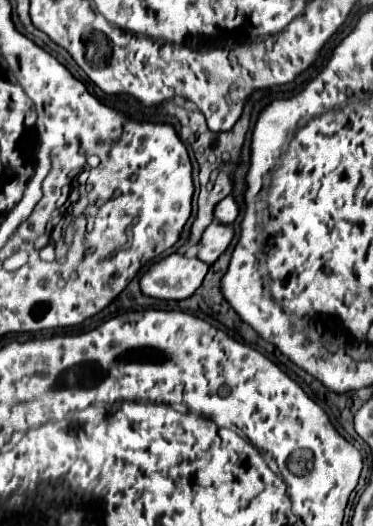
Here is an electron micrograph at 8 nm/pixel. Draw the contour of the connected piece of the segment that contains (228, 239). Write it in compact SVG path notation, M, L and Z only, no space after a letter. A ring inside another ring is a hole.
M212 223L202 239L200 239L200 251L198 251L198 259L202 259L204 263L212 265L232 243L234 239L234 229L230 225L222 225L222 223Z

